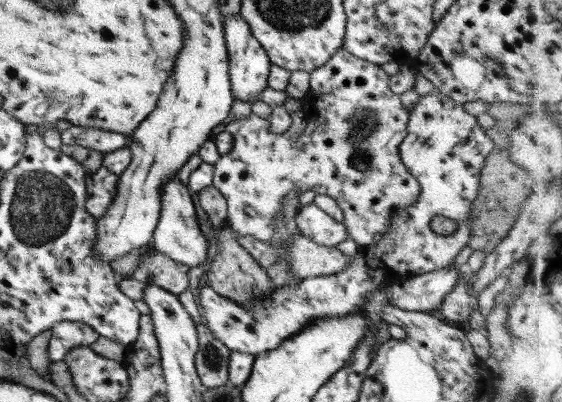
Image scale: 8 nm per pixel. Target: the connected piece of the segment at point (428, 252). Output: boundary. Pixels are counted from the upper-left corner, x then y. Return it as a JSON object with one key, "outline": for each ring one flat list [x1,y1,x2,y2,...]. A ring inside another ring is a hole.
{"outline":[[435,90,419,96,418,102,409,111,406,125,406,137,398,146,402,164,418,181,420,192,417,201,407,208,399,208,391,214,389,227,383,237,372,246,358,245,355,255,340,273,298,279,298,283,286,288,275,289,269,298,255,298,251,304,242,306,229,298,214,292,209,286,199,289,200,306,204,312,208,330,230,351,256,356,266,350,272,350,284,339,296,334,302,328,308,328,309,322,315,318,343,317,361,312,365,296,373,290,398,280,433,272,453,263,454,258,470,238,467,214,479,189,479,172,486,160,486,155,494,148,494,144,484,128,479,128,474,116,462,109,445,94]]}

